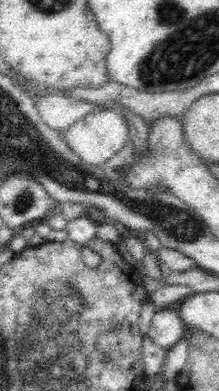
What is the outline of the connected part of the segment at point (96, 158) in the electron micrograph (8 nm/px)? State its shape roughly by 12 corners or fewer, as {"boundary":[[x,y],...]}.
{"boundary":[[101,109],[62,138],[99,167],[129,141],[125,118]]}

